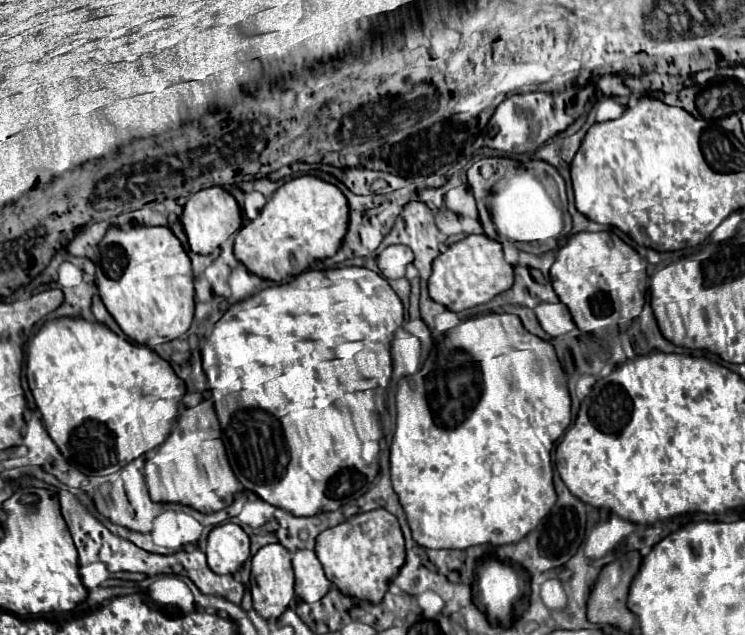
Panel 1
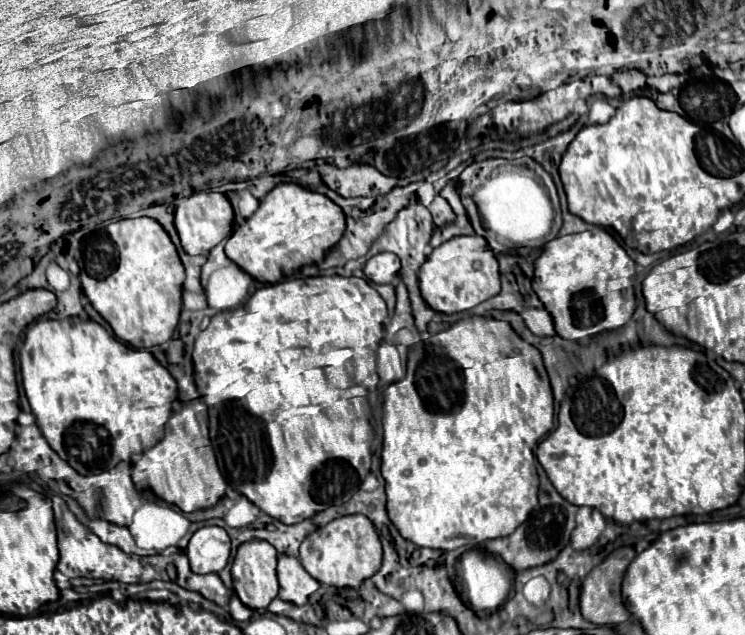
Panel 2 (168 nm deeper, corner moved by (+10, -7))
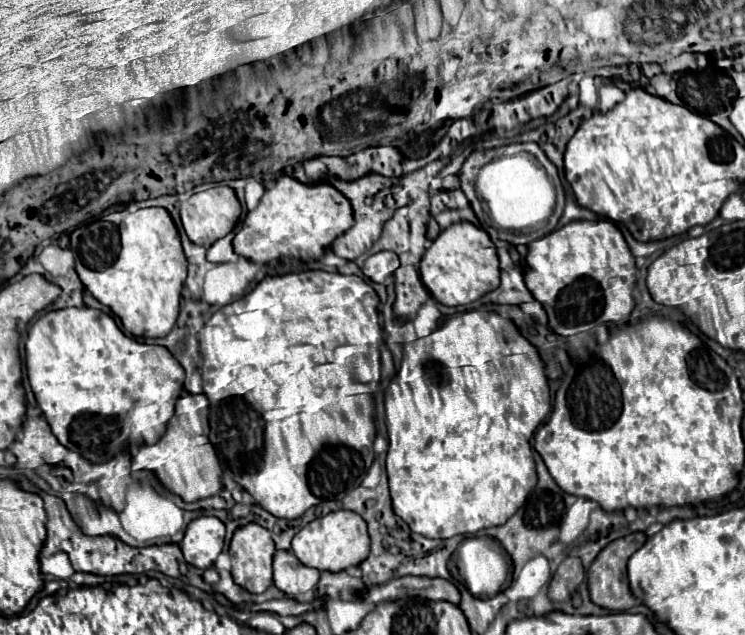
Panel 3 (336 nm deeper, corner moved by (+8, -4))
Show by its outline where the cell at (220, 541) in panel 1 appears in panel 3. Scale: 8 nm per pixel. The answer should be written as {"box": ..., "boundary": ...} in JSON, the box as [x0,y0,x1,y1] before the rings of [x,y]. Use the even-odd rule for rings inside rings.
{"box":[180,517,226,569],"boundary":[[[218,517],[194,519],[188,525],[186,535],[180,543],[186,563],[198,569],[212,567],[216,557],[224,549],[224,535],[226,535],[226,527]]]}

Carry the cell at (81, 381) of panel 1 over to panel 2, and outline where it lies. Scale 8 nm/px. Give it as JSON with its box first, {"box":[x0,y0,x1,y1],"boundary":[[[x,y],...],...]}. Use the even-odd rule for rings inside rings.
{"box":[20,316,178,476],"boundary":[[[78,316],[62,318],[62,320],[38,320],[36,324],[32,324],[28,328],[28,332],[26,332],[26,340],[24,340],[24,346],[20,350],[20,372],[22,372],[24,392],[28,396],[32,412],[36,416],[36,424],[42,430],[44,438],[54,448],[54,452],[58,452],[58,456],[62,460],[66,460],[76,472],[80,472],[84,476],[88,476],[92,472],[100,472],[100,470],[110,470],[118,462],[130,460],[132,454],[144,452],[144,450],[152,448],[156,442],[160,442],[160,438],[164,438],[164,426],[166,426],[166,422],[168,422],[168,418],[172,414],[172,402],[178,396],[176,380],[168,374],[168,370],[164,370],[164,366],[160,366],[160,362],[156,362],[156,358],[148,350],[134,350],[134,348],[122,344],[120,340],[116,340],[98,322],[94,322],[94,320],[80,320]]]}

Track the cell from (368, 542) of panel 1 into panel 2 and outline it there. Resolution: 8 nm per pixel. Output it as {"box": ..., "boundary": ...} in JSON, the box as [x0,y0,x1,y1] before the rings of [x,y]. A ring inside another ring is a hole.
{"box":[300,516,382,588],"boundary":[[[340,516],[328,522],[322,528],[316,528],[304,542],[300,544],[300,562],[304,570],[316,578],[320,584],[336,586],[336,588],[358,588],[362,580],[376,574],[382,566],[382,544],[374,530],[374,524],[362,516]]]}

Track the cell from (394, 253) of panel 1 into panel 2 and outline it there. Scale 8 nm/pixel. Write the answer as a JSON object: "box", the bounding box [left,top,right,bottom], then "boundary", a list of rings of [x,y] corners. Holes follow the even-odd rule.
{"box":[364,252,400,284],"boundary":[[[392,252],[376,254],[364,266],[366,278],[374,284],[390,284],[392,278],[398,274],[398,270],[400,270],[400,260]]]}

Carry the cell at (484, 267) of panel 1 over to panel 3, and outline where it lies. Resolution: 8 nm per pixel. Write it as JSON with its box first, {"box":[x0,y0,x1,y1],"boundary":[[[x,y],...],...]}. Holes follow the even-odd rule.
{"box":[420,223,500,307],"boundary":[[[454,223],[444,229],[420,261],[420,279],[430,295],[448,307],[468,305],[500,285],[500,263],[488,233],[472,223]]]}

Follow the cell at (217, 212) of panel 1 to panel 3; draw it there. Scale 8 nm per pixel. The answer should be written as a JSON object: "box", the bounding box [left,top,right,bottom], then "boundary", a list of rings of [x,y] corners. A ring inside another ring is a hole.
{"box":[180,187,242,249],"boundary":[[[214,187],[214,189],[194,193],[190,199],[186,199],[180,205],[180,219],[182,219],[188,239],[196,245],[206,247],[206,249],[234,229],[240,213],[242,213],[240,203],[236,199],[234,189],[230,189],[230,187]]]}

